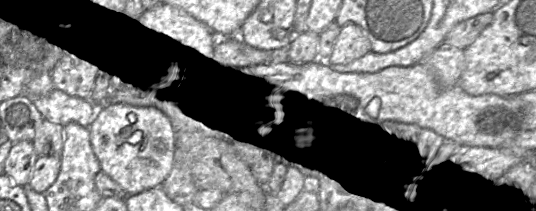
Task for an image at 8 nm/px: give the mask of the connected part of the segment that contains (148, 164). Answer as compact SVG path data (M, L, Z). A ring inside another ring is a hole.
M106 104L97 109L89 134L101 170L128 195L162 187L172 169L175 153L174 127L163 116L137 107Z

